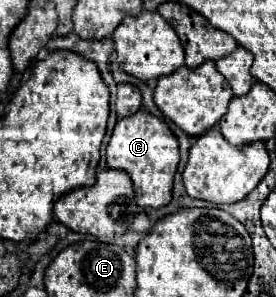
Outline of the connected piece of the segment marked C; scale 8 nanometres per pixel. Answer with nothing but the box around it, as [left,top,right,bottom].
[107,109,179,209]

